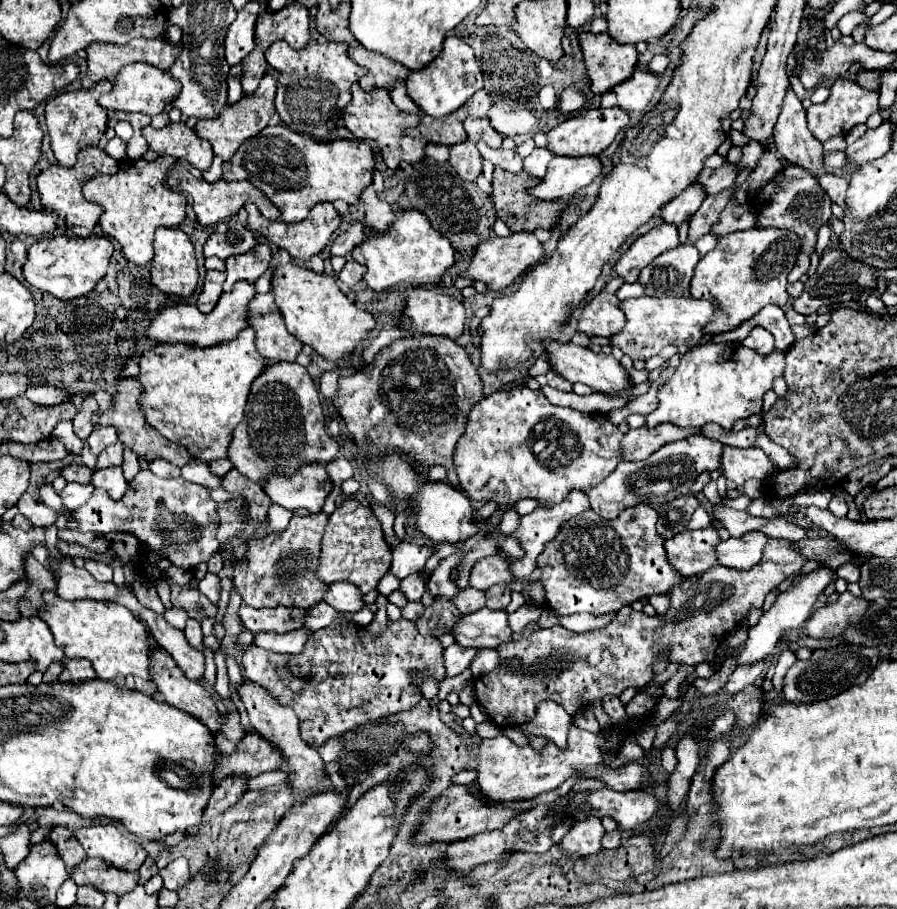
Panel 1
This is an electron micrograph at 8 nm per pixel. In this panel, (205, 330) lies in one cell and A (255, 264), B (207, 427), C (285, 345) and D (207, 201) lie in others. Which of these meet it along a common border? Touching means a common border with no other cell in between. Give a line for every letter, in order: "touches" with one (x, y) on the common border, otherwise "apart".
A: touches (236, 282)
B: touches (205, 346)
C: touches (248, 309)
D: apart

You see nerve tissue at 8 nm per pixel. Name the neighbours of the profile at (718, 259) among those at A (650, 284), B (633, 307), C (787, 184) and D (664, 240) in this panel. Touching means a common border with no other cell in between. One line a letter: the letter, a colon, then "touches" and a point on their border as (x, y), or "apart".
A: touches (693, 275)
B: touches (706, 299)
C: touches (790, 231)
D: apart

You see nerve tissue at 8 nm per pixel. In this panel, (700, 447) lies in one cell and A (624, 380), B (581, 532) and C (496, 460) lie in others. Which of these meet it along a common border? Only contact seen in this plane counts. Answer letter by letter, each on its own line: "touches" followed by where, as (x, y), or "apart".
A: apart
B: touches (621, 511)
C: touches (604, 478)

